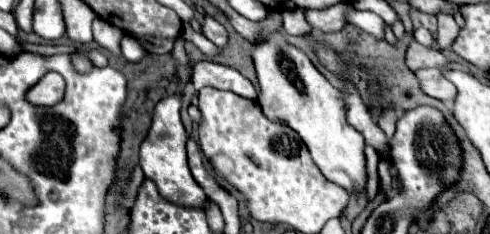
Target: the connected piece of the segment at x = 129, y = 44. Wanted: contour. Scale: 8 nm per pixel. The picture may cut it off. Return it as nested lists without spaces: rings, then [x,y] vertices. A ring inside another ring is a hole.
[[[124,35],[124,39],[122,39],[122,53],[124,53],[124,57],[126,57],[128,61],[136,63],[136,61],[140,61],[148,51],[146,51],[134,37]]]

